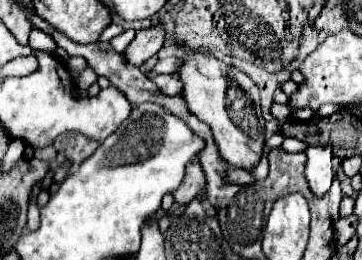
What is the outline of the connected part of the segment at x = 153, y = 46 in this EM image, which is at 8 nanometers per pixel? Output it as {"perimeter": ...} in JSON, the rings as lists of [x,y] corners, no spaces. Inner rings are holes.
{"perimeter":[[[152,26],[146,30],[138,30],[134,40],[128,44],[124,50],[124,58],[132,66],[142,66],[148,58],[152,58],[160,48],[164,40],[164,28],[162,26]]]}

